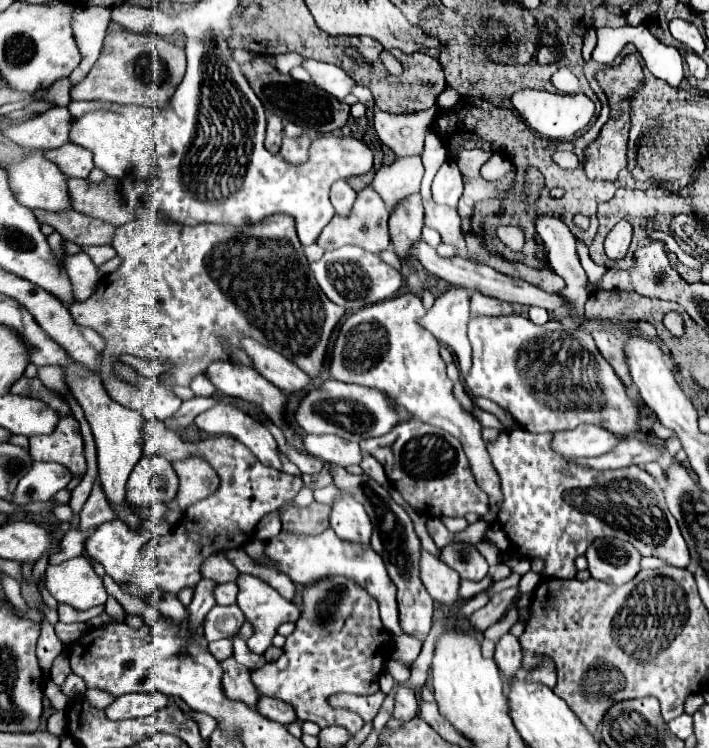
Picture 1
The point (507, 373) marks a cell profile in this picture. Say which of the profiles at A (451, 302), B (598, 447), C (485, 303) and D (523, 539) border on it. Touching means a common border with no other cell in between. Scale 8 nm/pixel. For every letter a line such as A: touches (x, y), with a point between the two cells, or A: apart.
A: touches (470, 347)
B: touches (595, 424)
C: touches (491, 315)
D: touches (532, 432)

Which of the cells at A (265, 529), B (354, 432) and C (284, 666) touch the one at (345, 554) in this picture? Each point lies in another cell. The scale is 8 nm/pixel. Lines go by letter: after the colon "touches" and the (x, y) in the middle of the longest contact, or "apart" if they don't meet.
A: touches (274, 535)
B: apart
C: touches (360, 587)

